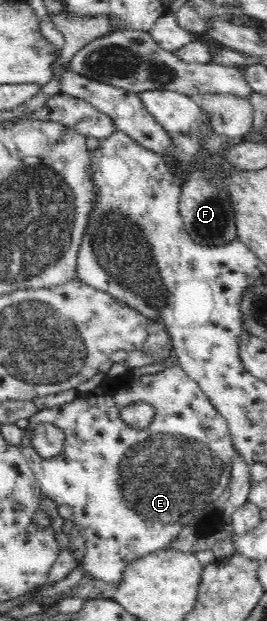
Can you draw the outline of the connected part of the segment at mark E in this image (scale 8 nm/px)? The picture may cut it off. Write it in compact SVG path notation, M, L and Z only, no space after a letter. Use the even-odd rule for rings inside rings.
M171 363L167 365L164 371L159 373L153 373L151 375L139 375L131 374L129 370L124 370L122 374L116 378L107 378L105 382L97 386L93 391L87 392L85 395L79 395L75 401L67 403L65 405L59 405L51 409L38 410L35 415L29 418L29 424L23 430L23 441L21 441L21 454L27 460L27 464L30 465L33 474L36 476L37 482L41 493L45 497L49 497L58 506L69 505L74 510L75 525L79 525L81 532L87 536L86 552L80 559L80 568L83 570L83 574L87 577L95 578L95 580L105 581L107 584L111 584L113 588L117 589L121 586L123 581L123 575L126 573L125 569L135 563L137 559L145 557L145 555L153 553L160 549L167 549L167 544L179 533L180 527L183 524L187 524L189 519L193 518L197 511L203 509L207 505L211 505L216 498L221 497L223 492L229 487L232 475L232 459L235 453L235 449L232 446L231 434L228 430L228 423L224 417L217 411L217 408L210 402L208 397L202 392L199 384L193 381L180 365ZM139 400L145 400L151 405L155 406L155 421L149 425L149 429L143 429L143 431L137 431L133 427L127 427L123 421L119 421L119 410L122 407L128 406L138 402ZM41 422L49 422L58 428L63 429L65 432L65 446L63 452L56 457L45 459L35 451L35 447L31 445L31 439L29 436L36 428L37 424Z

